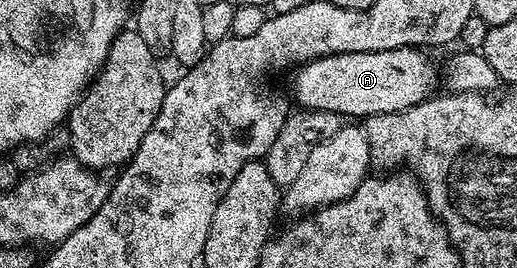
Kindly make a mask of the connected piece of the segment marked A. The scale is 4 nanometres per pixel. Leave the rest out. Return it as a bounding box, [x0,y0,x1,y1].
[295,46,436,118]

